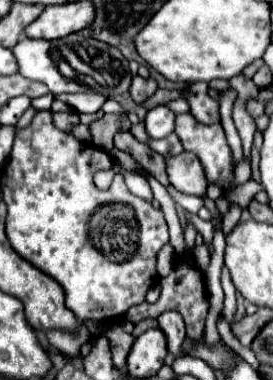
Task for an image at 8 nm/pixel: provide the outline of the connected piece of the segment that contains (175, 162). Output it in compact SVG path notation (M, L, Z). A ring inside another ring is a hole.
M182 152L178 156L170 156L168 164L168 178L170 184L176 186L184 194L204 196L208 188L208 180L204 176L204 166L200 158L192 152Z

